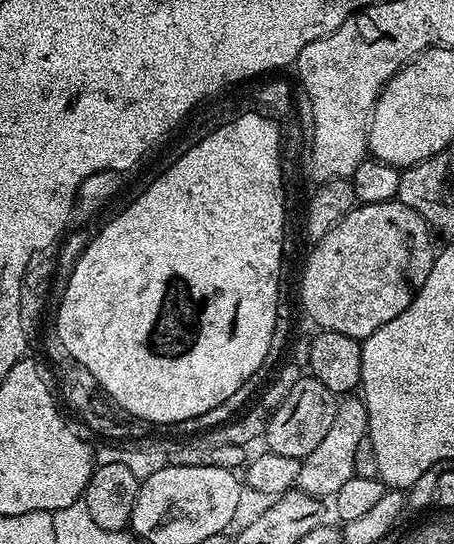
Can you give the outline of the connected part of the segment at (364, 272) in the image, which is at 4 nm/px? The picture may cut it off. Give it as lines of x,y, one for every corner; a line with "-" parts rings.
397,199
388,203
358,205
336,227
332,227
318,241
313,242
306,266
302,269
302,282
298,293
302,296
302,309
318,324
319,330
365,339
371,337
384,323
392,323
396,315
410,308
419,287
432,271
436,248
430,242
432,230
412,207
404,207

